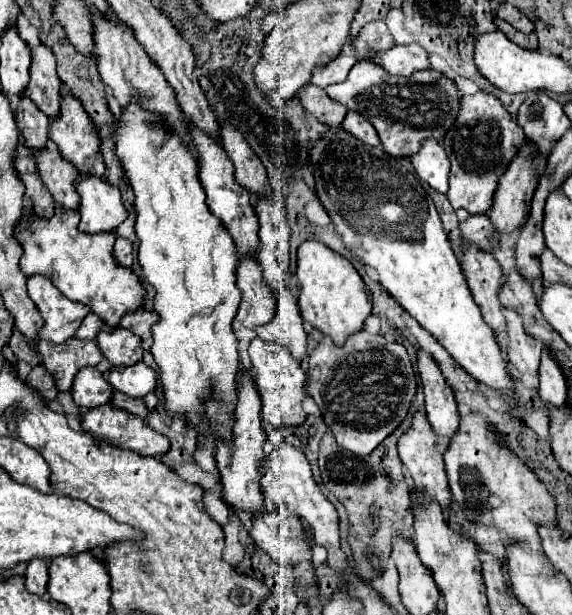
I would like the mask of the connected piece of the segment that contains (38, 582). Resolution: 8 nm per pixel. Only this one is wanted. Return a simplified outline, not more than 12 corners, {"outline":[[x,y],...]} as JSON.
{"outline":[[30,560],[26,588],[38,596],[46,594],[48,564]]}

